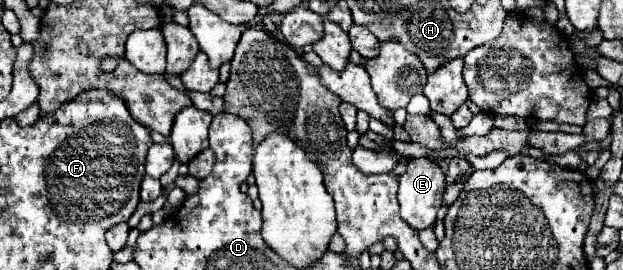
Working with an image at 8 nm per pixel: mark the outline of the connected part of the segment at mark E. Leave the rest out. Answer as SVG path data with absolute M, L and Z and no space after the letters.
M431 158L407 162L407 170L399 176L401 218L413 228L423 230L435 224L437 210L445 192L445 176Z

